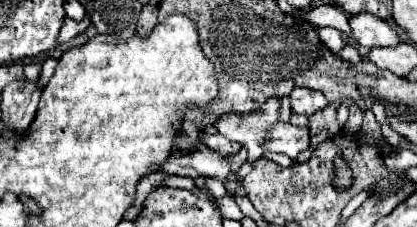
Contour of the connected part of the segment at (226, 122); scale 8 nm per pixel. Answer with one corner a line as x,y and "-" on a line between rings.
269,98
261,108
247,114
227,112
219,116
213,126
229,140
237,140
243,148
247,148
247,162
255,162
263,156
265,148
261,140
265,138
265,132
279,120
279,98

